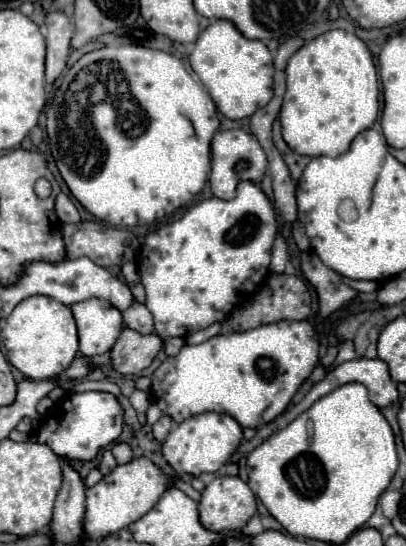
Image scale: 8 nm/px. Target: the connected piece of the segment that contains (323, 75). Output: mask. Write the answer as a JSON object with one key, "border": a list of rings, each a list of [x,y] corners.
{"border":[[[329,30],[317,38],[313,38],[311,42],[307,42],[305,46],[301,46],[287,62],[287,90],[285,90],[285,96],[283,96],[283,106],[281,106],[281,112],[279,112],[279,122],[281,122],[281,130],[283,130],[283,140],[287,142],[287,146],[297,152],[297,154],[303,154],[303,156],[341,156],[343,152],[347,152],[347,148],[351,146],[351,140],[361,132],[361,130],[367,130],[373,126],[373,122],[377,120],[377,114],[379,114],[379,80],[377,80],[377,70],[375,70],[375,64],[373,64],[373,56],[367,48],[367,44],[357,38],[355,34],[351,32],[345,32],[345,30]]]}

